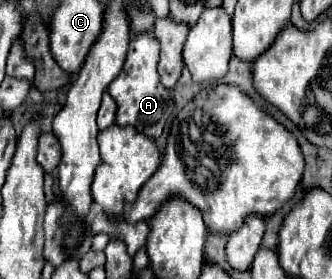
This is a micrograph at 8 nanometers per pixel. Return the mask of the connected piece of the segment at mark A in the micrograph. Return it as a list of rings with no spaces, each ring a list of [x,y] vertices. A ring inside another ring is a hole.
[[[140,33],[138,39],[130,41],[126,61],[124,61],[120,75],[108,85],[108,93],[118,105],[116,123],[120,127],[132,125],[140,133],[144,133],[146,137],[152,137],[152,139],[160,137],[164,125],[168,123],[168,119],[172,117],[172,111],[174,111],[172,95],[168,89],[162,87],[162,83],[158,79],[158,71],[156,71],[158,49],[160,49],[160,45],[158,45],[156,37],[152,37],[150,33]]]

